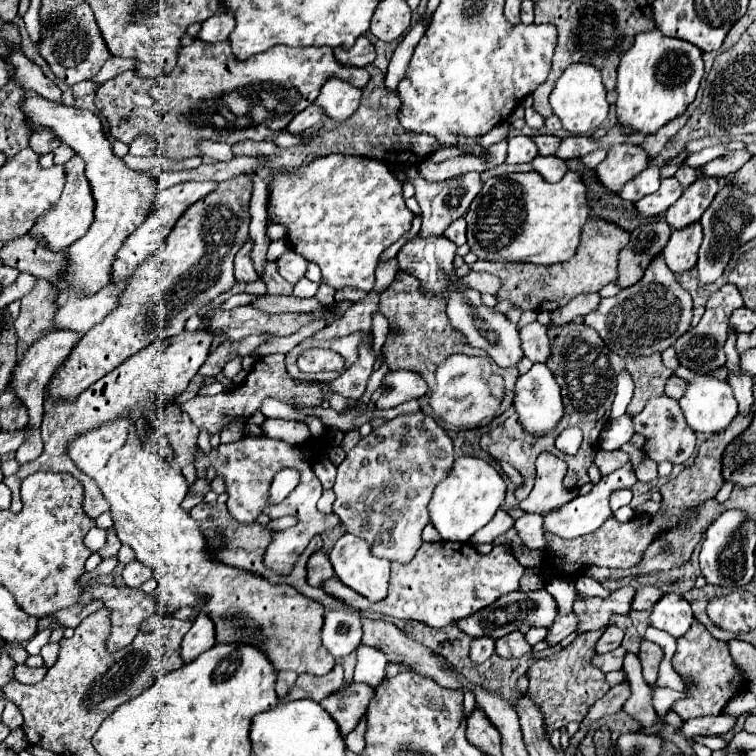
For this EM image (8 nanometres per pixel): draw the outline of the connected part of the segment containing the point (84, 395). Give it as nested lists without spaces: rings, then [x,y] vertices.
[[[206,329],[182,331],[180,335],[170,337],[166,341],[156,341],[156,343],[144,347],[142,351],[138,351],[136,355],[132,355],[130,359],[126,359],[112,373],[108,373],[106,377],[102,377],[100,381],[90,385],[76,399],[50,407],[44,413],[44,421],[42,421],[44,453],[36,461],[20,465],[20,469],[14,475],[4,477],[4,483],[12,491],[12,507],[10,507],[12,513],[18,513],[22,509],[20,481],[24,477],[38,473],[38,471],[56,471],[56,473],[66,471],[74,479],[78,479],[78,467],[72,463],[72,459],[66,453],[66,445],[70,441],[74,441],[74,437],[78,437],[90,429],[96,429],[108,421],[114,421],[118,417],[126,417],[132,421],[132,425],[136,425],[136,433],[138,433],[142,445],[148,445],[150,443],[148,423],[154,417],[154,415],[150,415],[150,409],[160,413],[170,403],[172,397],[180,395],[188,387],[190,379],[198,373],[198,369],[206,361],[210,345],[212,345],[212,333]]]

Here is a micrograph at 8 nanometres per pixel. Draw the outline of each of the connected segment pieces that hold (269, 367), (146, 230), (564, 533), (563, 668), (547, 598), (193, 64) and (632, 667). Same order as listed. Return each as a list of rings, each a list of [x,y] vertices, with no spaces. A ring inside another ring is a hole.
[[[274,353],[274,355],[266,355],[262,359],[258,359],[252,367],[252,371],[248,373],[248,377],[236,385],[234,389],[230,391],[222,391],[214,397],[194,397],[190,401],[186,401],[182,405],[182,409],[190,415],[192,423],[198,427],[198,429],[206,429],[212,435],[220,433],[230,421],[234,419],[240,419],[240,421],[246,421],[250,419],[256,411],[260,411],[262,407],[262,401],[266,397],[274,397],[282,403],[288,403],[288,405],[298,405],[298,407],[318,407],[322,405],[322,389],[320,389],[320,383],[304,383],[304,381],[296,381],[288,375],[286,371],[286,361],[284,361],[284,355],[282,353]]]
[[[202,181],[202,183],[178,183],[174,187],[168,187],[164,191],[156,191],[154,197],[154,205],[150,209],[150,215],[146,217],[146,221],[130,235],[126,237],[126,241],[122,243],[122,249],[118,253],[118,257],[114,259],[114,271],[110,275],[112,283],[122,283],[128,281],[132,277],[132,273],[138,269],[138,265],[142,265],[142,261],[146,261],[146,257],[150,257],[150,253],[154,253],[154,249],[158,249],[158,245],[162,245],[162,241],[166,239],[166,235],[170,233],[172,225],[178,221],[178,217],[196,201],[200,201],[206,193],[210,193],[212,189],[216,189],[218,183],[214,181]]]
[[[626,463],[624,467],[620,467],[618,471],[612,471],[610,475],[602,477],[600,483],[596,487],[592,487],[590,493],[586,495],[578,495],[574,501],[566,503],[564,507],[544,515],[544,531],[546,533],[552,533],[552,535],[558,535],[562,539],[574,539],[574,537],[580,537],[580,535],[588,535],[592,531],[596,531],[610,515],[612,515],[612,509],[610,509],[610,495],[618,489],[630,489],[632,485],[636,483],[636,475],[632,471],[632,465]]]
[[[606,627],[598,629],[598,631],[588,631],[588,633],[580,633],[566,649],[552,653],[540,661],[536,661],[526,677],[530,681],[530,697],[532,701],[542,709],[542,713],[546,715],[546,727],[548,733],[552,733],[554,729],[564,729],[570,721],[580,723],[588,709],[610,689],[604,673],[592,665],[592,657],[594,657],[594,645],[598,641],[598,637],[604,633]]]
[[[540,589],[540,591],[528,591],[528,593],[522,593],[522,591],[514,591],[514,593],[508,593],[504,597],[500,597],[494,605],[462,619],[462,621],[456,621],[456,625],[466,631],[466,635],[470,637],[492,637],[492,639],[500,639],[512,631],[522,631],[526,633],[526,629],[530,627],[550,627],[554,623],[554,619],[558,617],[558,609],[556,609],[556,601],[554,597],[546,591],[546,589]]]
[[[194,39],[192,45],[178,51],[178,63],[172,73],[156,79],[140,79],[132,71],[120,73],[96,91],[94,105],[98,113],[106,117],[114,139],[132,143],[138,135],[146,133],[156,141],[154,153],[186,159],[200,155],[198,143],[202,139],[234,145],[246,139],[264,141],[282,131],[294,115],[316,101],[322,85],[330,77],[342,79],[358,89],[368,83],[366,69],[340,65],[334,61],[330,47],[276,45],[246,61],[234,59],[230,41],[208,45]],[[208,99],[222,103],[206,103]]]
[[[626,653],[624,659],[624,671],[628,673],[628,683],[632,689],[630,699],[624,705],[624,711],[632,715],[636,721],[640,721],[646,727],[652,727],[656,723],[656,711],[652,707],[652,687],[642,677],[640,661],[634,653]]]

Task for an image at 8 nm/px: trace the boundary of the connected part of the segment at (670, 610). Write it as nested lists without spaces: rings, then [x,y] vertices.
[[[676,593],[664,595],[652,607],[652,613],[650,613],[650,625],[670,633],[674,639],[682,637],[690,629],[692,621],[694,617],[692,617],[690,603]]]

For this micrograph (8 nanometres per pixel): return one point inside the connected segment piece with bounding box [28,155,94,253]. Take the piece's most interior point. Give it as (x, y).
(68, 219)

